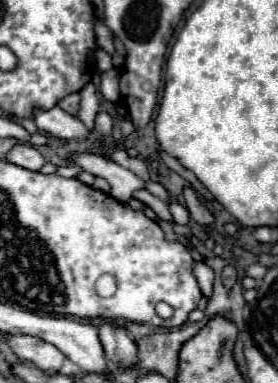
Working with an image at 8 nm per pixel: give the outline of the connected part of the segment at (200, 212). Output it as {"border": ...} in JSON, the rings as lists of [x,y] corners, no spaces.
{"border":[[[185,187],[185,191],[183,191],[183,199],[185,199],[185,205],[187,205],[187,209],[189,209],[193,221],[197,221],[201,227],[209,227],[209,225],[215,223],[213,215],[199,203],[199,199],[195,197],[195,193],[193,193],[191,187]]]}

